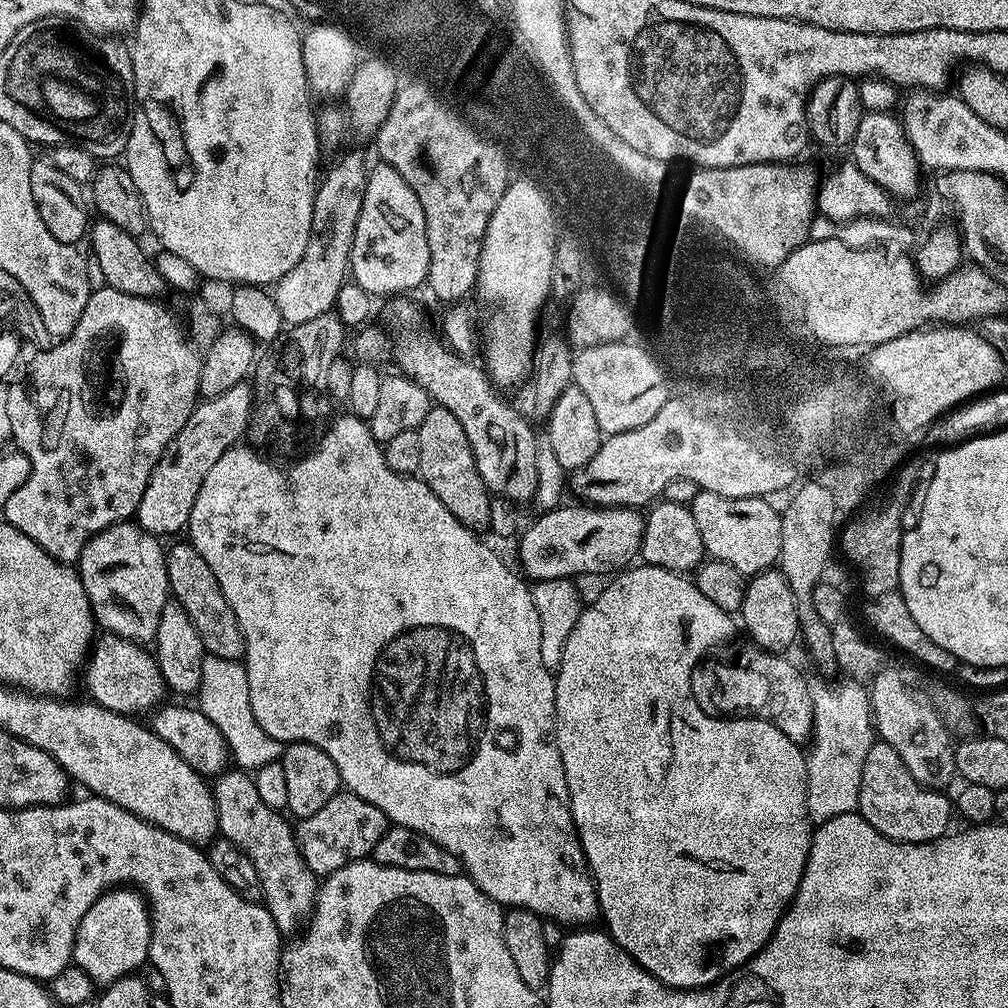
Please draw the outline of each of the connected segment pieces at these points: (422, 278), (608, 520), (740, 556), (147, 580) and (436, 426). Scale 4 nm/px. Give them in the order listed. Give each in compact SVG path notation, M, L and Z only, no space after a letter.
M376 162L373 168L371 165L367 169L367 174L362 214L358 214L354 242L348 259L351 279L372 298L392 296L395 292L408 294L411 288L416 288L419 284L421 287L428 279L430 248L426 246L426 218L422 214L422 204L418 202L418 194L410 190L406 178L402 178L402 174L398 174L398 170L394 170L389 164Z
M557 506L538 515L540 517L529 528L527 525L519 537L520 564L529 581L567 580L576 576L596 576L599 572L612 574L637 559L644 533L644 516L637 509L564 507Z
M697 491L692 499L691 509L694 522L698 522L698 534L702 534L705 553L713 560L730 562L738 570L751 578L757 572L767 572L780 559L782 544L781 513L768 505L764 498L726 498L713 492Z
M135 522L111 524L106 530L96 533L84 543L84 549L78 561L80 581L88 595L92 614L97 625L104 632L112 632L124 640L135 642L152 642L156 639L158 618L162 618L162 610L168 604L168 571L166 570L166 548L157 537L144 532Z
M433 406L426 418L422 418L422 426L416 429L416 433L418 442L422 445L418 473L420 479L426 482L426 486L430 486L430 490L434 490L442 506L446 506L446 510L450 510L450 514L454 514L458 522L473 530L487 529L493 497L482 482L482 474L478 474L478 466L474 462L474 454L466 438L466 430L462 430L458 418L454 418L450 410Z

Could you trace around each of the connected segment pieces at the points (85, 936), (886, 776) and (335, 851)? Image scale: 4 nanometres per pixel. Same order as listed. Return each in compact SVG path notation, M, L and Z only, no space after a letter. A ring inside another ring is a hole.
M117 886L103 892L80 919L72 958L75 967L86 969L98 986L107 986L145 964L151 941L152 918L147 900L131 887Z
M876 742L866 754L858 811L870 826L874 826L874 830L886 838L901 840L904 844L925 844L945 835L949 831L948 823L954 819L954 804L944 795L943 791L918 783L910 770L906 770L902 758L898 758L898 750L894 750L894 746Z
M347 790L337 792L334 798L330 798L330 802L326 802L326 806L322 806L322 810L318 810L318 814L303 817L299 824L295 833L296 840L300 843L300 853L308 869L317 878L329 876L334 870L338 870L347 864L353 864L355 860L371 857L374 846L378 846L378 838L382 838L384 831L390 827L388 816L382 814L382 810L378 810L378 806L370 806L370 802L358 798Z

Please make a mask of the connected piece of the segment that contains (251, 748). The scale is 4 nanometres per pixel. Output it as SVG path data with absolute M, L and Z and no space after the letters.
M205 655L198 699L200 711L206 714L206 718L210 718L210 722L214 722L214 726L227 742L228 755L237 769L255 770L281 759L281 741L265 734L254 718L254 710L250 706L248 675L240 660Z

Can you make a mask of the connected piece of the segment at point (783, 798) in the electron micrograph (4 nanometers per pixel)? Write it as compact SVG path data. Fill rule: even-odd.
M646 563L636 567L629 567L609 579L613 580L597 594L596 601L589 608L587 605L581 611L566 638L561 666L554 673L556 741L562 754L562 770L566 770L572 821L588 863L588 871L596 884L600 916L605 924L603 927L613 942L622 946L626 954L633 956L651 976L668 987L707 988L729 972L741 968L751 956L763 950L776 923L796 896L814 831L808 819L808 761L801 745L792 744L782 730L766 719L721 718L705 711L694 695L696 663L700 660L700 652L706 651L712 640L718 639L720 631L727 626L729 613L714 606L714 602L710 602L710 598L706 598L706 594L702 594L702 590L698 590L696 583L687 575L667 572L664 568Z

